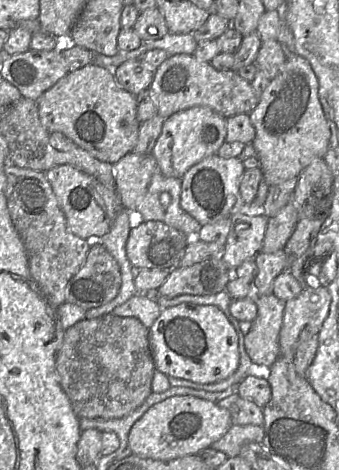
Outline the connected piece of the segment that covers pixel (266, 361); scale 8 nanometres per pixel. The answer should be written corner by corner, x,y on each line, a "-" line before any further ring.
273,293
250,295
257,307
258,314
251,330
244,335
245,350
254,366
267,369
279,357
279,337
283,324
286,302

